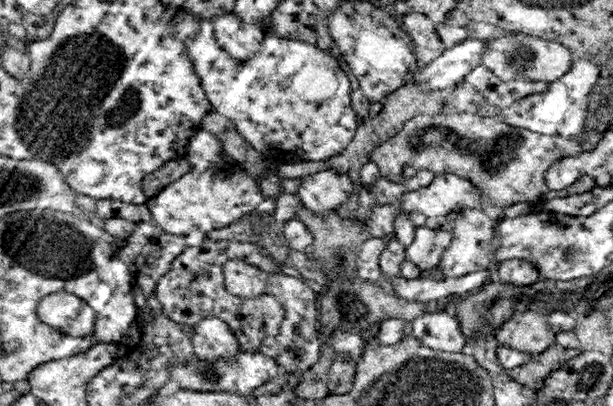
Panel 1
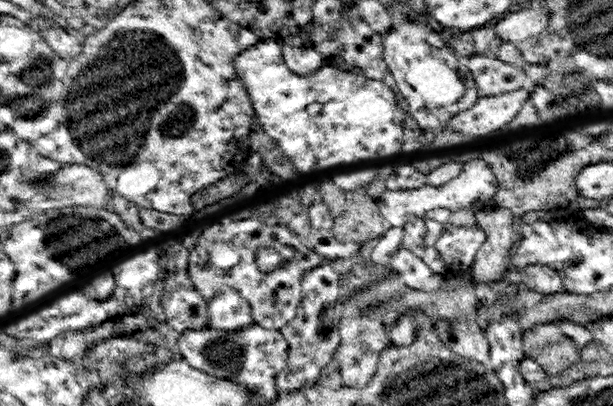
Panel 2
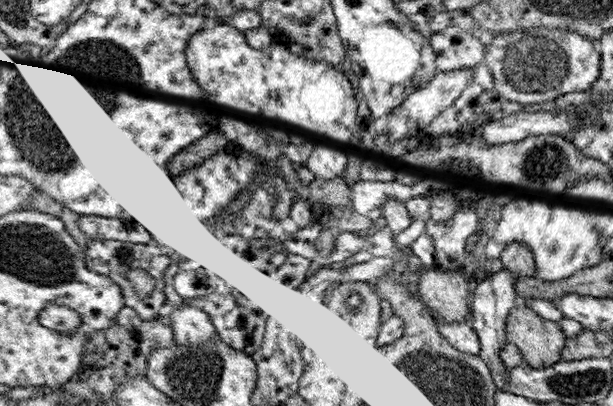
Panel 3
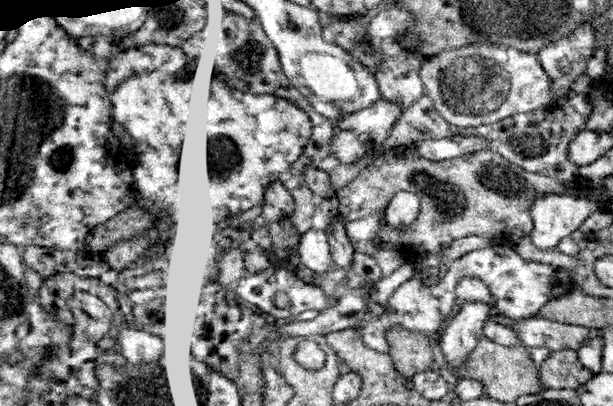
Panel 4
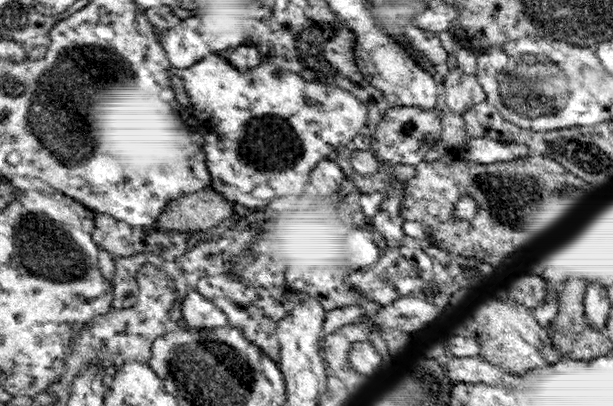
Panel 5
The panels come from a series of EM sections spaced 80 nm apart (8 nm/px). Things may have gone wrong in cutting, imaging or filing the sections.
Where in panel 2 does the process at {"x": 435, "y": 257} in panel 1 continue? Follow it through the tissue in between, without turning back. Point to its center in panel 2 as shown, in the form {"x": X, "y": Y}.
{"x": 458, "y": 245}

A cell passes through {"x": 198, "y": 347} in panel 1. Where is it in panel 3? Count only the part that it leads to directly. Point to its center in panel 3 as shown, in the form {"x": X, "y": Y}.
{"x": 193, "y": 328}

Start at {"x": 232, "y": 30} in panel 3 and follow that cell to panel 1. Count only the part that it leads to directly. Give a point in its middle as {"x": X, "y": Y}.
{"x": 294, "y": 104}

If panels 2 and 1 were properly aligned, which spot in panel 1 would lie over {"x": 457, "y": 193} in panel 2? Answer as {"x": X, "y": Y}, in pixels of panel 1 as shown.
{"x": 427, "y": 197}

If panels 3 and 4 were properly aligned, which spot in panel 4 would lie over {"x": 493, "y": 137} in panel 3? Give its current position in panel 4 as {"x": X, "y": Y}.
{"x": 439, "y": 154}

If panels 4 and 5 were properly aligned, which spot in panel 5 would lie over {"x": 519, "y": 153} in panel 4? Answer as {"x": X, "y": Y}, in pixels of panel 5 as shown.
{"x": 584, "y": 165}

